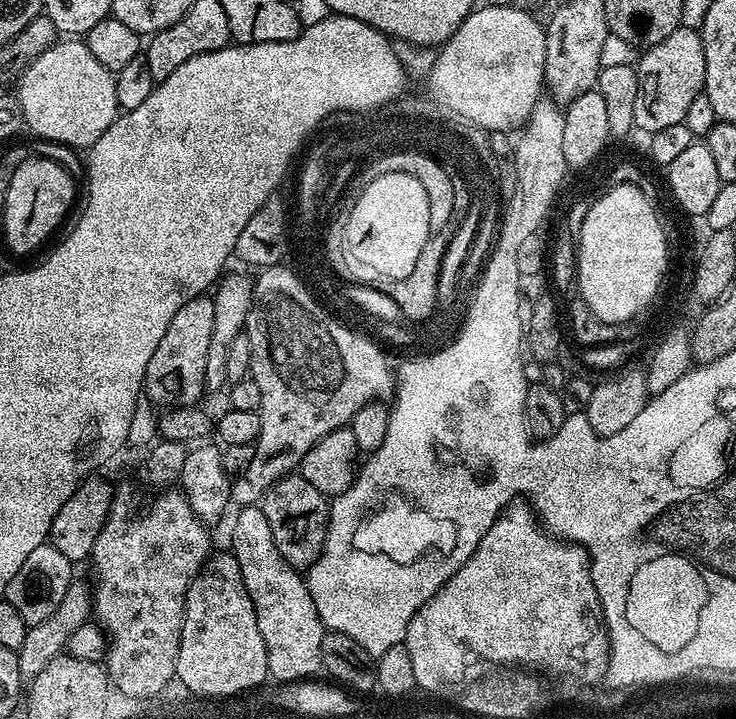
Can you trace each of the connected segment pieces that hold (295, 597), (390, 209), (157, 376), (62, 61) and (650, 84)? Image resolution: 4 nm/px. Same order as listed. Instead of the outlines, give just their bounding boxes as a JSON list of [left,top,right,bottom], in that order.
[[230,506,326,682],[346,174,433,280],[143,294,214,406],[19,38,118,150],[633,26,706,134]]

